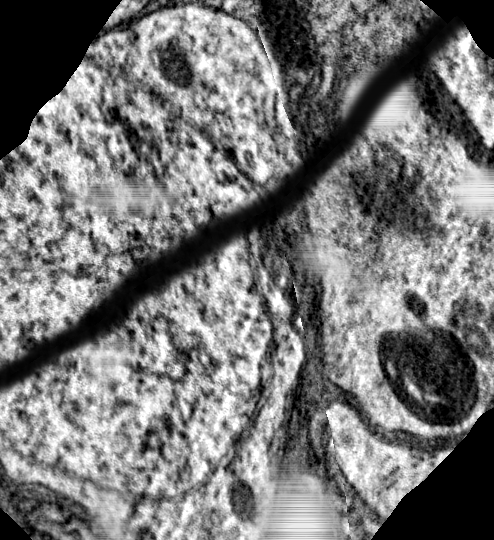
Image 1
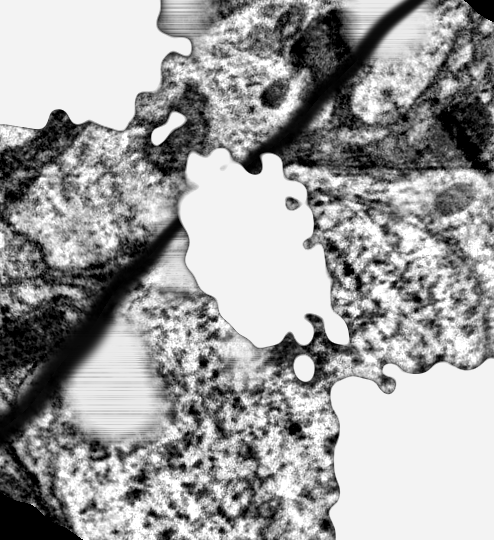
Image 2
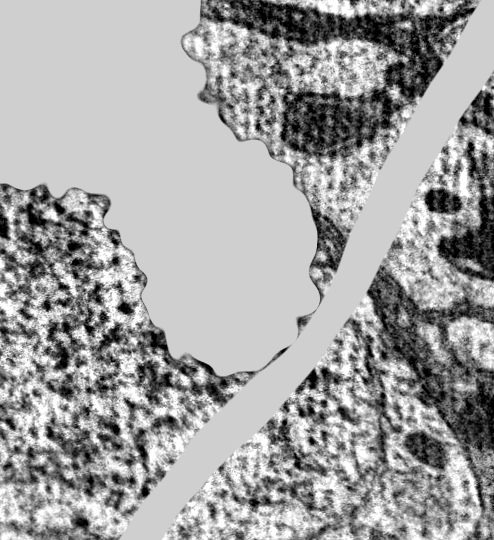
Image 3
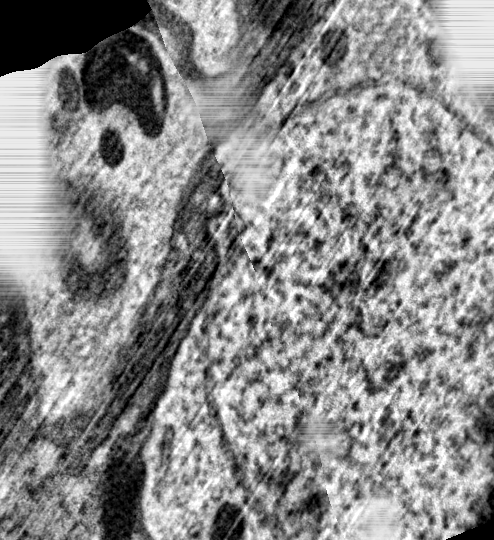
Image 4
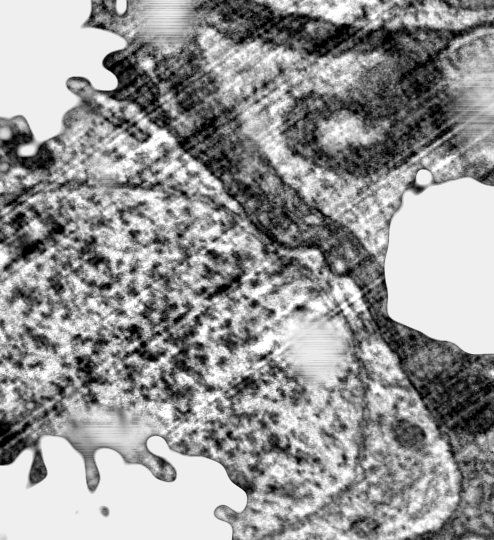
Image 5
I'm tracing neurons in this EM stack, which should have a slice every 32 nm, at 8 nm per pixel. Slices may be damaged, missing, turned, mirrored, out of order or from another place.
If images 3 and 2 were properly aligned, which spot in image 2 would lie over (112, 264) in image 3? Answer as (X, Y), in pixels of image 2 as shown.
(177, 353)

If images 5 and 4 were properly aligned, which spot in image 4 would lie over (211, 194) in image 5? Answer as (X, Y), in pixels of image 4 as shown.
(195, 345)

